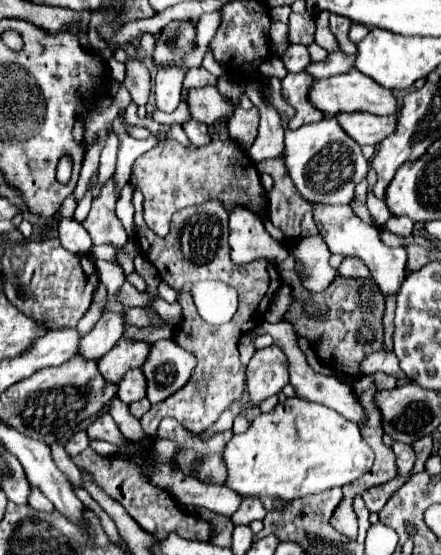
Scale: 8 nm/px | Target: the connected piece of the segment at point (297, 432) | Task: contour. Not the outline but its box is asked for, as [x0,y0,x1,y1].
[224,398,374,500]

